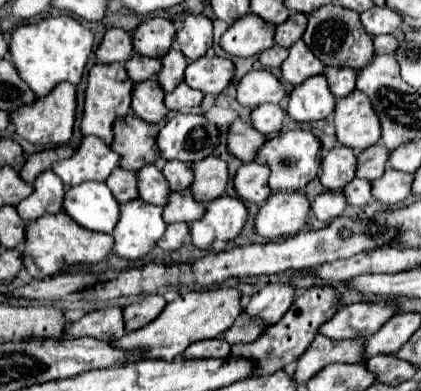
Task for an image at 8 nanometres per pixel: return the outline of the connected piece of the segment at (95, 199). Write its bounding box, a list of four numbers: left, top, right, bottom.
[64,182,120,234]

